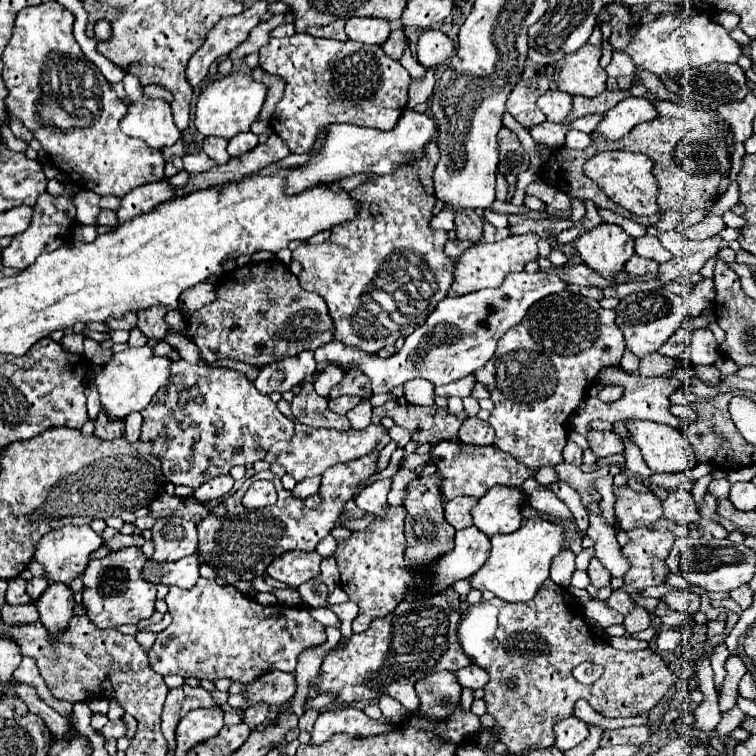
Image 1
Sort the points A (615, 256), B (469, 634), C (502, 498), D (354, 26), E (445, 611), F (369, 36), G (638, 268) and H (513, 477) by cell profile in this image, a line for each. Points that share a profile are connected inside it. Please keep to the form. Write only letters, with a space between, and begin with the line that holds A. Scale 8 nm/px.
A
B
C
D F
E
G
H

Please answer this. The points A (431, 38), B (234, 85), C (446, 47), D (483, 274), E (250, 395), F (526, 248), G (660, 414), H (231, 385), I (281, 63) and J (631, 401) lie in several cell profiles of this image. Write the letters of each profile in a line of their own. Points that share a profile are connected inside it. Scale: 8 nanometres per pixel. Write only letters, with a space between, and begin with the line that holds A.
A C
B
D F
E H
G J
I

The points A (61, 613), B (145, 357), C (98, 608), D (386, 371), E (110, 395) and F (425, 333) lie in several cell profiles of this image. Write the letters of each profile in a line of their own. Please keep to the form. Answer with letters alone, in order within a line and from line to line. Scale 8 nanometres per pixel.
A
B E
C
D F

